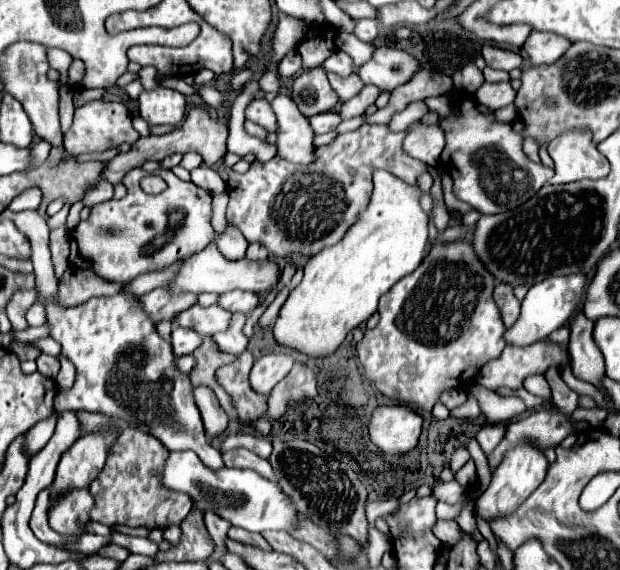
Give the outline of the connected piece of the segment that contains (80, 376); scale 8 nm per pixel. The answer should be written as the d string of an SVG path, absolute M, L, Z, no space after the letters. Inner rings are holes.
M93 297L79 307L59 309L59 305L47 305L45 309L51 337L61 343L61 355L77 367L77 377L71 389L55 395L53 413L27 431L25 449L31 455L49 441L59 413L89 411L111 415L129 427L141 427L169 451L191 449L211 471L225 467L221 453L211 447L205 435L199 409L191 397L189 375L177 369L173 349L157 333L155 323L135 309L135 297Z

